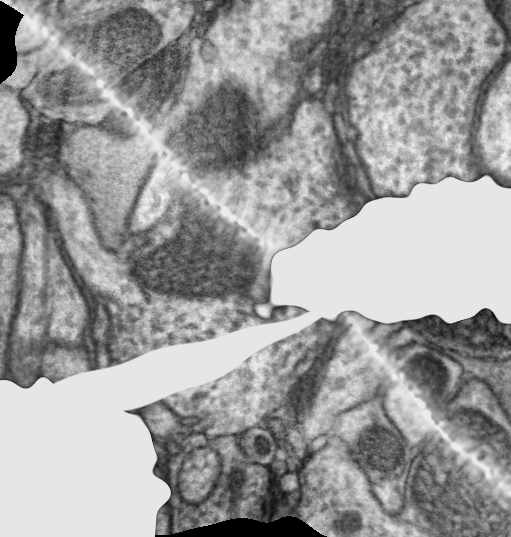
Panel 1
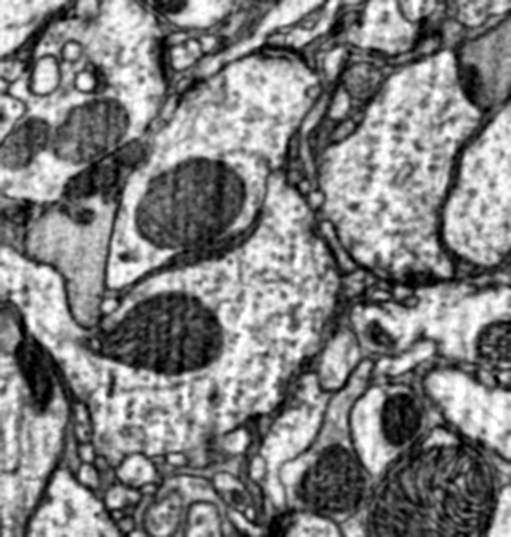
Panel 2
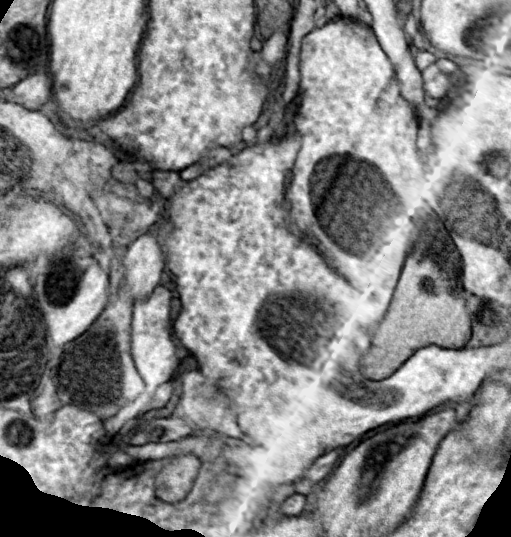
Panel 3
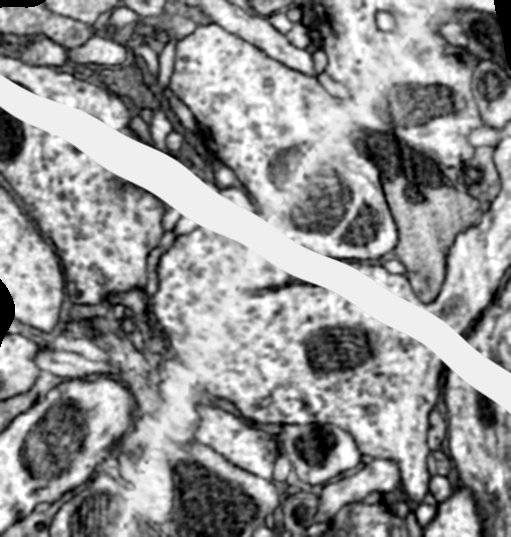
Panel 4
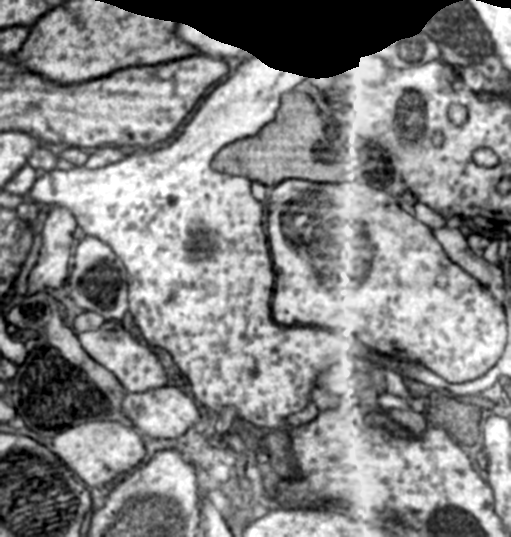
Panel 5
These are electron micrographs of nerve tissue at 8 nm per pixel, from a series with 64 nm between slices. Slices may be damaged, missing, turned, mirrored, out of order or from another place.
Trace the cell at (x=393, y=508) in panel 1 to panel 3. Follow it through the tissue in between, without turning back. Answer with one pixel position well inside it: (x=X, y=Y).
(x=44, y=407)

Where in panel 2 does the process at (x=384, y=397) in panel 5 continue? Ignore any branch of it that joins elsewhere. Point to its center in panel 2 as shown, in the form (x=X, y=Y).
(x=341, y=102)

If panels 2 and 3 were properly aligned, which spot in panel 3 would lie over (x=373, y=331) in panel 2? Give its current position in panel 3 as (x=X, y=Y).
(x=132, y=219)

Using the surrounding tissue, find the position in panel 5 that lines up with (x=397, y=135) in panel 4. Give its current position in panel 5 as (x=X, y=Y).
(x=385, y=147)

